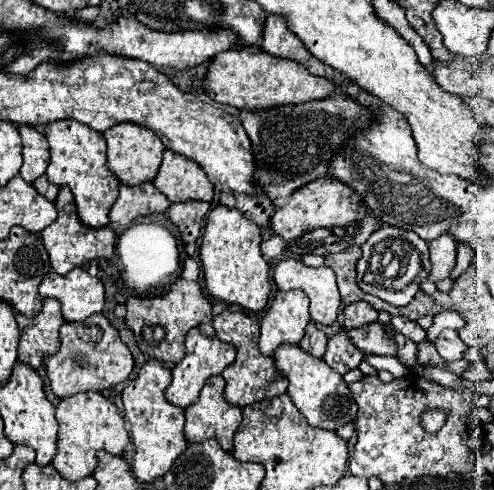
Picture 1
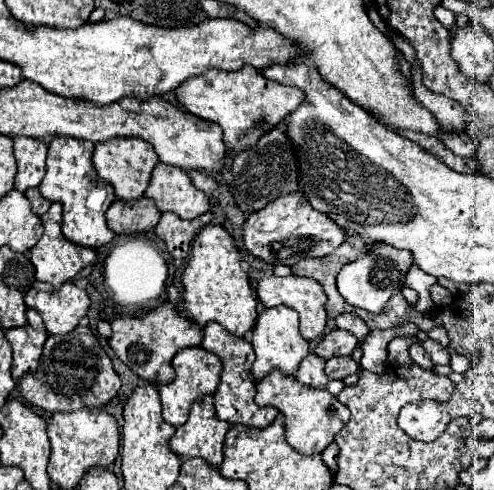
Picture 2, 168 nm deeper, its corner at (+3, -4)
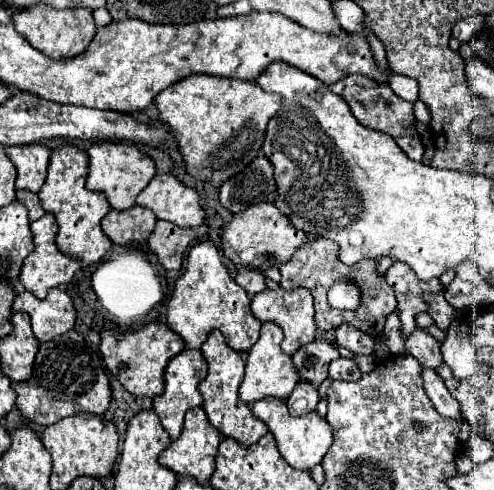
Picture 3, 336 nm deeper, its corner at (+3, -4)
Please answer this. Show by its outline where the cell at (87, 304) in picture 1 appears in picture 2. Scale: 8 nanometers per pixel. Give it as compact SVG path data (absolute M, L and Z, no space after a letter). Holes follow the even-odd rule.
M36 281L24 295L24 303L40 311L46 331L52 335L70 333L90 307L90 297L74 281L66 281L60 289L52 289L48 283Z

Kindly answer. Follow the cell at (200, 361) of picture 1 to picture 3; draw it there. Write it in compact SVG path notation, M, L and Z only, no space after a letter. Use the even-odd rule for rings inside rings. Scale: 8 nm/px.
M184 349L174 359L170 359L170 363L166 365L166 369L164 369L164 393L152 399L152 409L160 417L160 423L168 431L170 439L180 437L184 413L192 407L202 405L202 395L198 391L198 383L206 377L206 371L208 371L208 367L206 367L202 353L192 351L192 349Z

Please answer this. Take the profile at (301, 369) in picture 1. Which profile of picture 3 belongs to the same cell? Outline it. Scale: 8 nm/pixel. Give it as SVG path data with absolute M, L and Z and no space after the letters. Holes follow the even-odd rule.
M260 399L252 405L252 413L256 415L256 419L260 419L268 431L274 435L276 439L276 447L282 455L282 459L300 471L310 471L312 467L316 467L322 457L326 455L326 451L332 445L332 427L328 425L328 421L324 417L318 417L318 413L306 413L302 417L292 417L288 413L286 401L280 403L280 399Z

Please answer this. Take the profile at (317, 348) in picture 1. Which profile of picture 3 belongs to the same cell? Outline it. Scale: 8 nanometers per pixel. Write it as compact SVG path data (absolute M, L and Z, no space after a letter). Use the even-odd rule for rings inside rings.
M298 383L296 389L292 391L290 399L286 401L288 407L294 405L294 401L298 401L298 399L304 399L306 401L306 411L308 413L310 411L316 411L316 405L318 405L318 389L314 385L310 385L310 383Z

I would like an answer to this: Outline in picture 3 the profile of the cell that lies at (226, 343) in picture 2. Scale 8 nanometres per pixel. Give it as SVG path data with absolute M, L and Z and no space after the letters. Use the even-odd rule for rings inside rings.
M212 331L208 335L208 339L202 345L202 355L204 355L206 363L208 363L208 375L198 385L198 389L200 389L200 393L204 397L202 409L206 411L208 421L224 437L236 439L242 447L248 447L248 445L256 443L262 435L268 433L268 427L264 427L264 423L260 423L252 415L250 407L246 403L242 403L240 397L238 397L238 387L240 387L242 375L244 375L244 359L242 359L242 355L228 347L228 343L224 341L224 337L222 337L220 331Z

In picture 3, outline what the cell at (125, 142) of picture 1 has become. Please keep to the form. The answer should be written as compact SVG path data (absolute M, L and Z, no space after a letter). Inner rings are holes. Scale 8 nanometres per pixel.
M104 141L100 145L92 145L88 149L88 157L90 157L90 165L88 165L90 173L88 173L86 187L90 191L104 193L106 199L108 199L108 203L110 203L110 207L116 209L116 211L124 211L124 209L130 209L132 205L136 205L138 193L156 175L154 161L148 155L144 155L142 151L138 151L136 145Z

